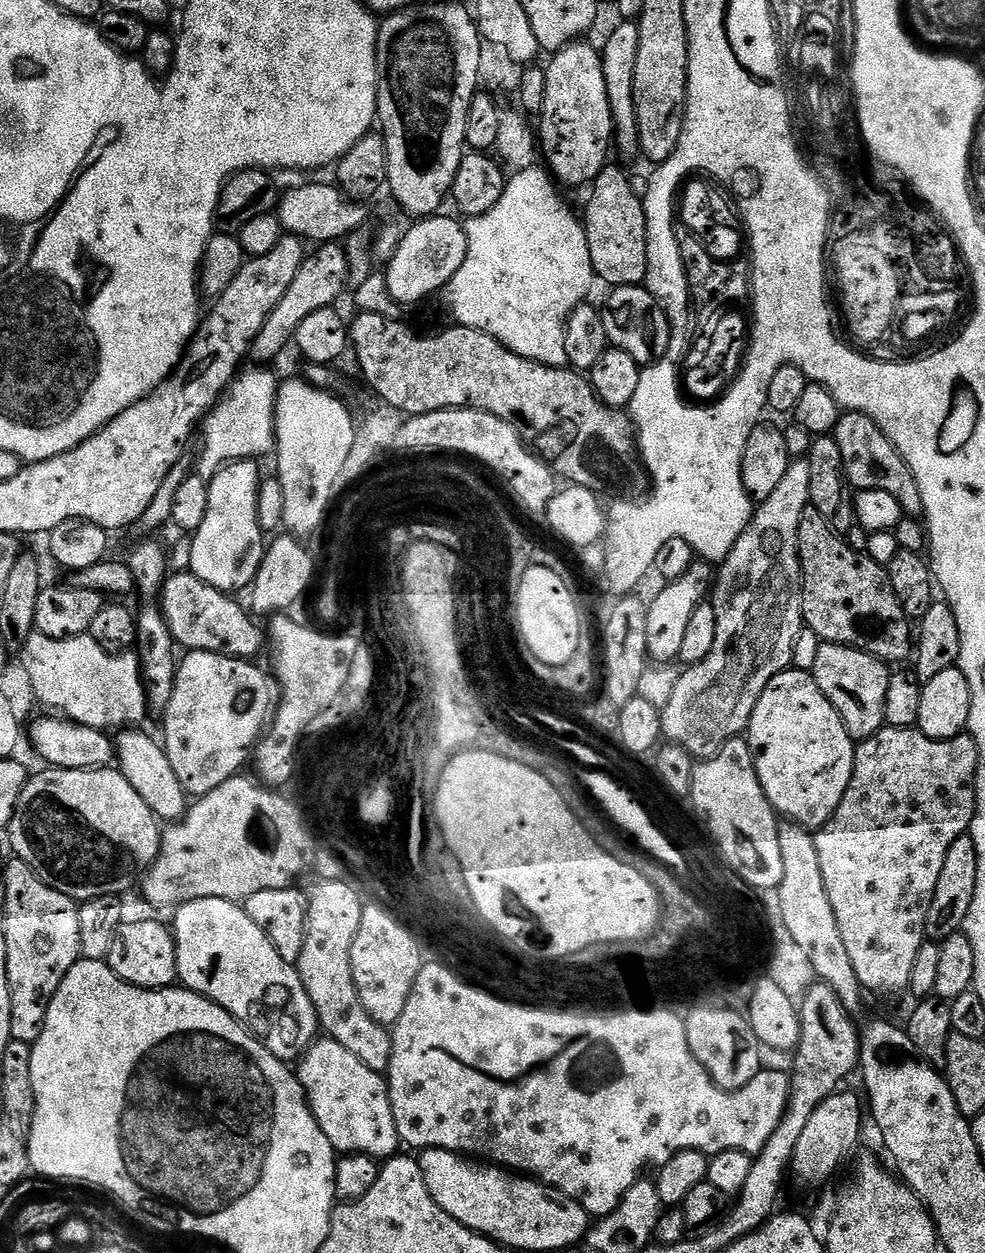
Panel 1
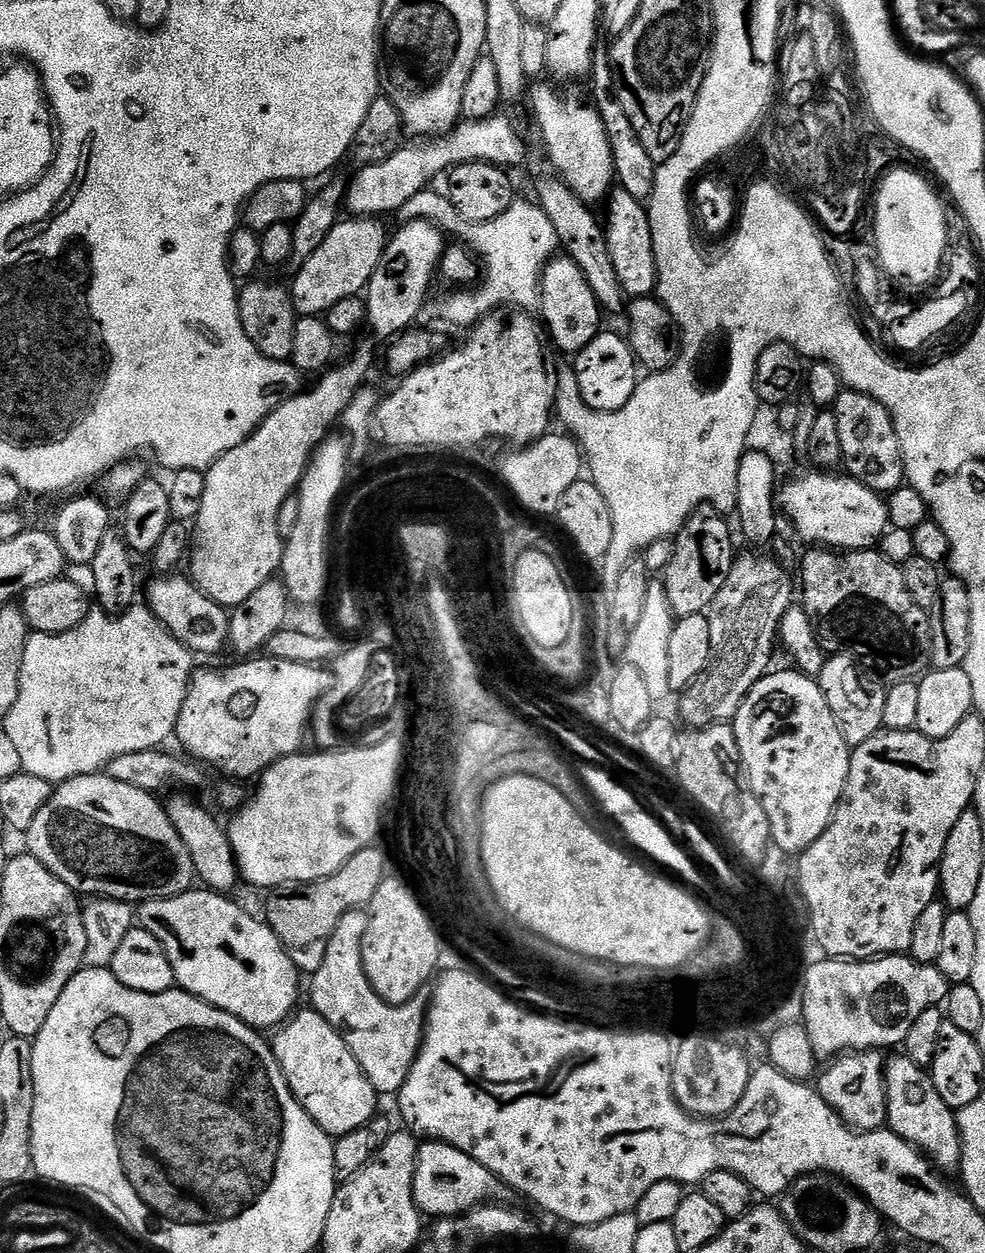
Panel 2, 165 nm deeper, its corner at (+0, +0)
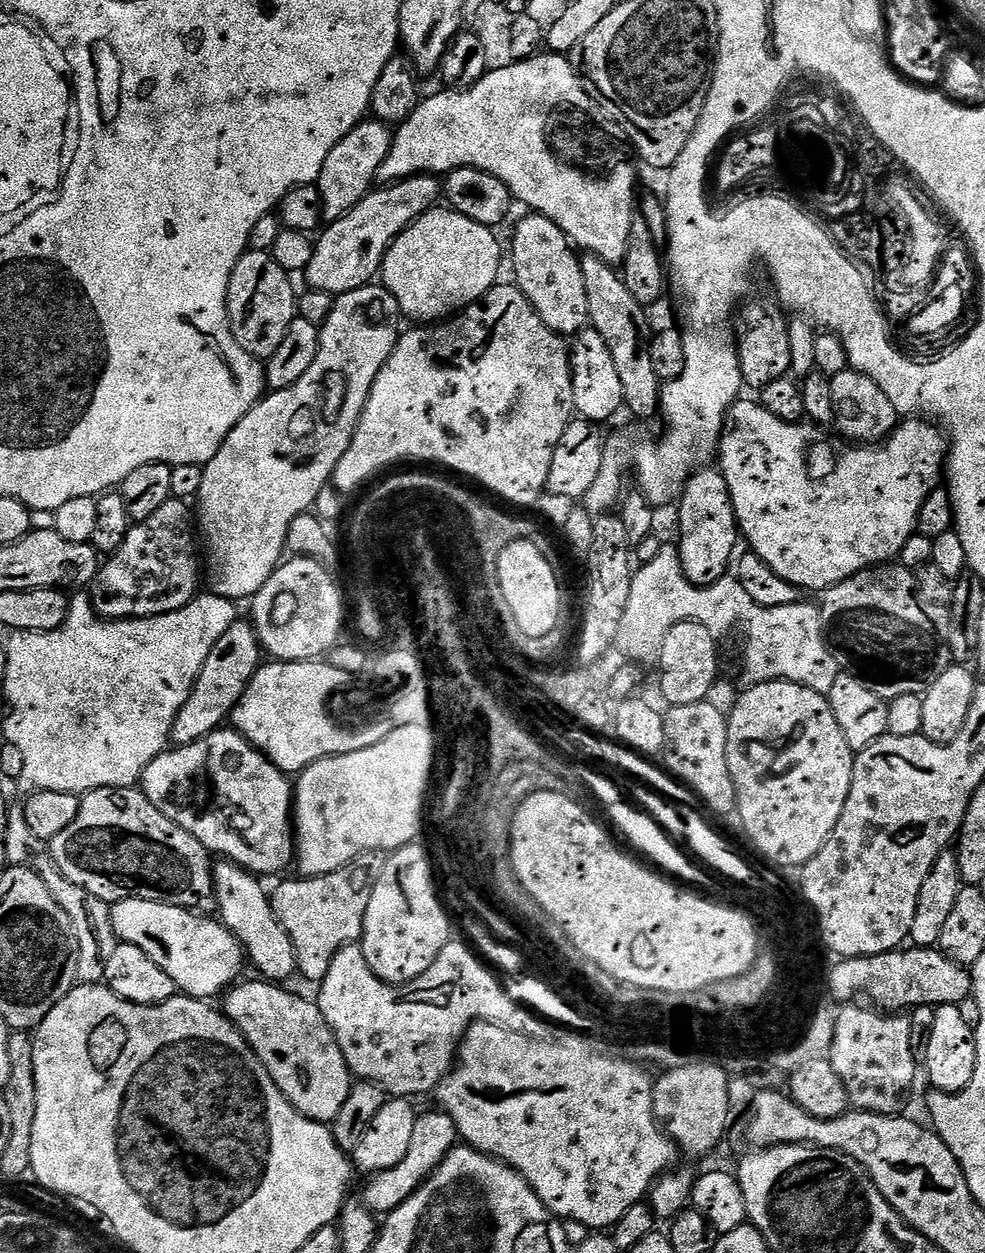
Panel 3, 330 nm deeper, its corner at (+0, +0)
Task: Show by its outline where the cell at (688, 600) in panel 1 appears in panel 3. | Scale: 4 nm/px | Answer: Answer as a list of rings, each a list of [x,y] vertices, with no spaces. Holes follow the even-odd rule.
[[[701,466],[689,475],[684,483],[684,491],[678,497],[680,504],[680,540],[678,547],[682,570],[695,587],[708,587],[723,576],[729,575],[730,565],[737,555],[736,543],[741,543],[740,529],[736,527],[736,515],[730,498],[730,486],[726,486],[724,473],[716,466]]]

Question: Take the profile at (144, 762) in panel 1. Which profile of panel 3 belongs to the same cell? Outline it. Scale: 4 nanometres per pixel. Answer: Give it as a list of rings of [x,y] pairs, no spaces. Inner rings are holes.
[[[220,862],[213,867],[212,885],[216,891],[216,907],[220,923],[235,934],[244,948],[247,963],[257,968],[259,975],[269,982],[288,982],[291,976],[297,975],[294,946],[290,946],[290,938],[286,930],[276,921],[269,893],[264,892],[253,873],[239,868],[231,862]]]

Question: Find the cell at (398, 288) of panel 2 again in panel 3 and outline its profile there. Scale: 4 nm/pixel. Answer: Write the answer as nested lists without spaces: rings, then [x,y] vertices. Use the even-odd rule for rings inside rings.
[[[373,282],[362,286],[358,290],[339,293],[333,299],[332,309],[326,318],[326,322],[319,325],[320,345],[318,346],[318,358],[314,358],[310,370],[306,370],[306,374],[302,374],[302,378],[298,378],[298,382],[294,382],[294,386],[286,386],[286,390],[278,390],[277,392],[269,391],[267,395],[261,398],[244,415],[242,422],[238,422],[238,426],[234,426],[234,430],[225,438],[224,445],[220,447],[218,454],[214,454],[212,461],[203,465],[202,490],[198,497],[198,505],[200,504],[200,512],[198,508],[198,532],[202,537],[203,547],[206,549],[206,584],[213,594],[233,602],[241,602],[240,600],[248,602],[258,594],[258,590],[262,590],[262,586],[266,586],[268,579],[276,573],[286,552],[287,531],[290,530],[292,520],[307,513],[313,507],[318,498],[318,492],[330,484],[332,472],[338,466],[342,454],[346,454],[346,450],[350,446],[362,410],[368,401],[374,378],[378,378],[382,366],[388,361],[393,350],[396,349],[396,341],[402,335],[400,320],[402,321],[402,313],[399,302],[388,292],[388,289],[379,283]]]

